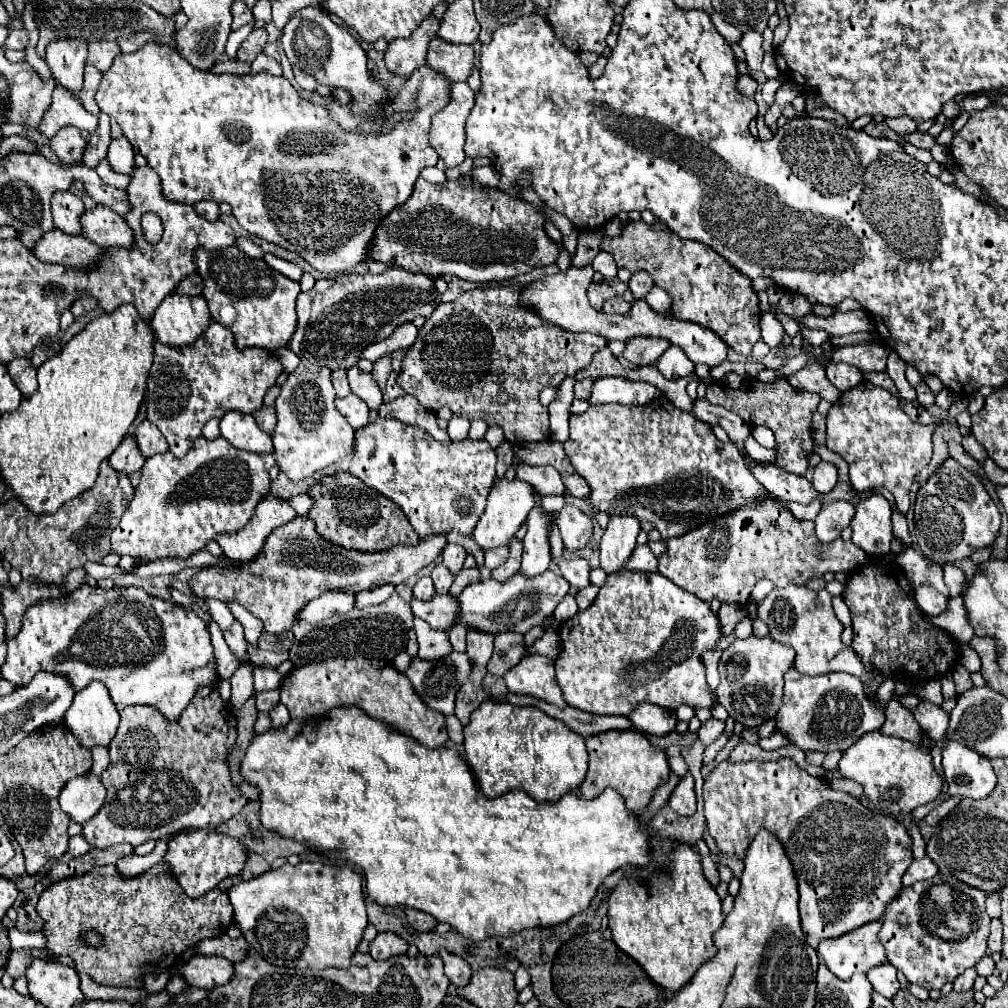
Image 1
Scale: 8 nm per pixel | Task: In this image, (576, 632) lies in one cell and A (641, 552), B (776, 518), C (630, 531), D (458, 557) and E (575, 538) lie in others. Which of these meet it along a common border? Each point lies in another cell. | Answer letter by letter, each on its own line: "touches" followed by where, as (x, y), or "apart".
A: touches (640, 570)
B: touches (681, 587)
C: touches (616, 572)
D: apart
E: apart

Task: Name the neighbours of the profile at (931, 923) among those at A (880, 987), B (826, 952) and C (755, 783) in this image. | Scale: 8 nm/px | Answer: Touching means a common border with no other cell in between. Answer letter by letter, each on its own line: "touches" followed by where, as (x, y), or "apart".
A: touches (893, 965)
B: touches (880, 940)
C: touches (890, 900)

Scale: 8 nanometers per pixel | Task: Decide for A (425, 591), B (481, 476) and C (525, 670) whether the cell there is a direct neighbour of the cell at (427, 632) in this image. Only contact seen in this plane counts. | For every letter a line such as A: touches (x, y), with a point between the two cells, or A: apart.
A: apart
B: apart
C: apart

